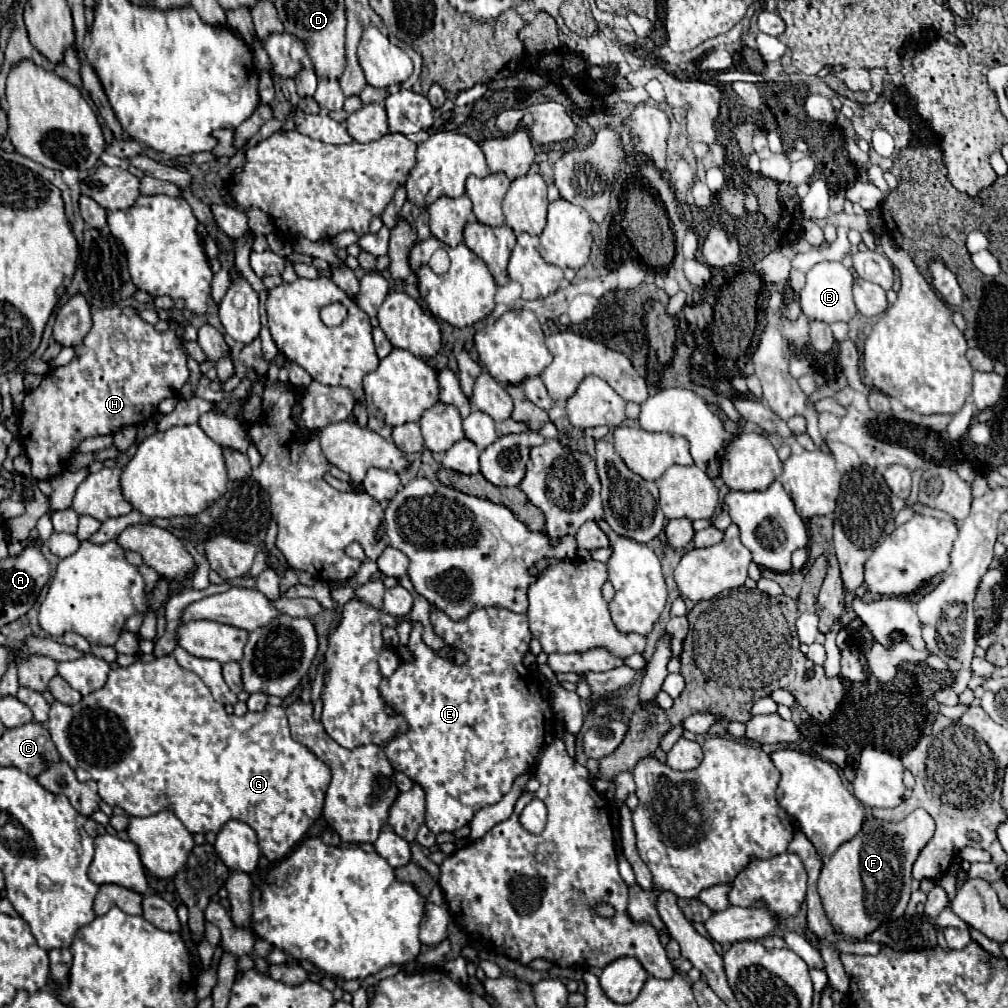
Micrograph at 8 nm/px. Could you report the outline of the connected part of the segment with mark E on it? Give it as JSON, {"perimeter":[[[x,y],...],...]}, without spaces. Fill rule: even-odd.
{"perimeter":[[[431,607],[431,617],[429,617],[429,619],[431,619],[431,623],[433,623],[435,633],[437,633],[439,637],[443,637],[445,645],[455,647],[455,649],[459,649],[459,651],[465,651],[467,663],[465,663],[465,665],[457,665],[453,659],[447,659],[447,657],[437,655],[437,653],[435,653],[431,647],[427,647],[427,645],[423,643],[423,639],[421,639],[423,625],[421,625],[421,623],[413,623],[413,631],[411,631],[409,645],[407,645],[407,649],[411,651],[413,659],[411,659],[411,661],[403,661],[403,663],[395,669],[395,673],[393,673],[391,677],[383,679],[381,685],[379,685],[379,693],[381,693],[383,701],[385,701],[387,705],[391,705],[391,709],[395,711],[395,715],[401,715],[401,717],[407,721],[407,725],[409,725],[409,729],[407,729],[405,733],[397,733],[391,741],[387,741],[387,743],[383,745],[383,751],[385,751],[385,755],[387,755],[387,759],[391,761],[391,765],[393,765],[395,771],[405,773],[413,783],[417,783],[417,785],[423,787],[425,797],[427,797],[425,825],[437,835],[437,833],[443,833],[443,831],[451,831],[451,833],[453,833],[453,831],[457,831],[457,829],[469,825],[471,819],[475,817],[475,813],[477,813],[479,809],[483,809],[483,807],[487,807],[487,805],[495,805],[495,803],[511,789],[513,781],[515,781],[519,775],[523,775],[525,771],[529,771],[531,765],[537,765],[537,763],[539,763],[539,757],[543,755],[543,751],[547,749],[547,745],[555,739],[555,715],[553,715],[553,709],[551,709],[549,699],[545,697],[545,689],[543,689],[543,685],[541,685],[539,675],[523,665],[523,657],[529,653],[529,643],[531,643],[531,639],[533,639],[533,637],[531,637],[531,631],[529,631],[529,625],[527,625],[527,615],[525,615],[525,613],[511,613],[509,609],[485,607],[485,609],[475,609],[475,611],[471,611],[471,613],[469,613],[465,619],[461,619],[461,621],[453,621],[453,619],[447,617],[441,609]]]}

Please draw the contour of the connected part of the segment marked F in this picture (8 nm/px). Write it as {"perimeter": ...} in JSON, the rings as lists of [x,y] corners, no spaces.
{"perimeter":[[[915,809],[909,817],[905,817],[899,823],[879,821],[873,815],[867,815],[863,821],[863,829],[847,843],[843,843],[831,859],[823,865],[821,877],[819,877],[819,895],[823,899],[823,907],[827,911],[827,917],[831,919],[831,925],[839,927],[839,931],[845,937],[861,939],[869,933],[873,933],[883,921],[897,919],[905,913],[909,897],[911,897],[911,869],[917,861],[919,853],[923,851],[923,845],[931,841],[935,833],[935,821],[925,809]]]}

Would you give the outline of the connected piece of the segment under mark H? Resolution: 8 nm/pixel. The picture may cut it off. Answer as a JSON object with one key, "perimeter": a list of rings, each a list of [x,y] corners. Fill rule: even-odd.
{"perimeter":[[[109,307],[92,313],[91,331],[79,345],[75,359],[63,367],[55,367],[47,373],[42,383],[23,401],[23,413],[19,417],[19,439],[33,467],[35,479],[51,479],[65,469],[65,461],[73,455],[79,441],[99,435],[111,435],[115,429],[127,425],[139,425],[157,413],[157,405],[171,395],[177,395],[189,379],[183,325],[171,321],[167,331],[157,331],[153,325],[141,321],[133,307]]]}

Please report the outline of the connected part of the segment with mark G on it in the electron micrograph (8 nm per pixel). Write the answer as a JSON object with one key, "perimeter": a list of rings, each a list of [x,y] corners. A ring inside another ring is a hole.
{"perimeter":[[[165,655],[159,659],[153,659],[151,663],[143,663],[143,661],[135,661],[129,667],[117,667],[109,671],[109,679],[105,683],[103,689],[89,693],[87,697],[83,697],[79,703],[75,705],[63,705],[59,701],[55,701],[51,705],[49,711],[49,733],[51,739],[61,755],[63,761],[67,761],[71,765],[71,769],[75,769],[75,775],[79,781],[89,781],[93,779],[99,785],[99,797],[109,803],[111,807],[119,805],[127,811],[127,815],[137,815],[137,817],[147,817],[147,815],[155,815],[161,809],[171,809],[175,811],[175,815],[181,819],[181,823],[191,831],[191,833],[207,833],[207,831],[219,831],[229,819],[239,819],[245,821],[247,825],[251,825],[259,837],[259,847],[261,853],[271,861],[281,861],[285,859],[299,843],[301,837],[307,833],[309,825],[321,815],[323,811],[323,801],[325,801],[325,793],[331,781],[331,771],[329,767],[315,757],[315,753],[311,753],[305,745],[299,745],[297,741],[293,741],[293,737],[289,735],[289,725],[287,725],[287,715],[283,707],[273,707],[267,705],[265,711],[261,713],[247,713],[245,717],[237,717],[237,715],[229,715],[225,711],[225,707],[221,703],[217,703],[215,699],[211,699],[211,691],[209,687],[201,681],[199,675],[183,669],[173,655]]]}

